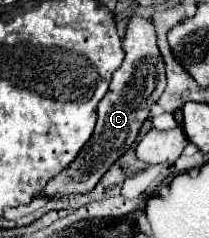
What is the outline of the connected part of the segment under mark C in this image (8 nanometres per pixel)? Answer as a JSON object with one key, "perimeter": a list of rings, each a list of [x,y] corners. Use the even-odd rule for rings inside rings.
{"perimeter":[[[132,17],[126,29],[126,37],[122,41],[122,49],[126,53],[124,63],[120,69],[112,73],[112,81],[108,87],[108,93],[104,99],[98,103],[98,121],[96,129],[90,137],[90,141],[82,147],[78,157],[58,173],[58,177],[52,177],[42,189],[42,197],[68,197],[68,195],[78,195],[78,193],[90,193],[94,185],[100,181],[102,173],[110,169],[126,149],[136,141],[138,131],[142,123],[146,121],[150,113],[150,105],[156,103],[160,93],[166,87],[166,73],[164,73],[164,61],[156,45],[156,31],[154,23],[142,17]]]}

